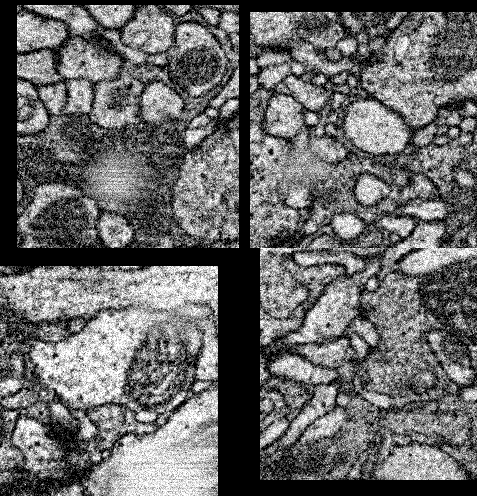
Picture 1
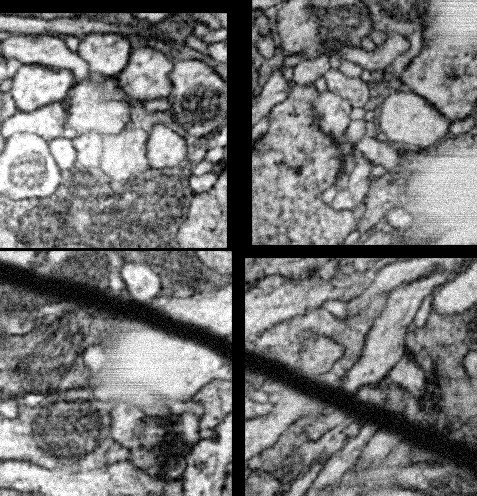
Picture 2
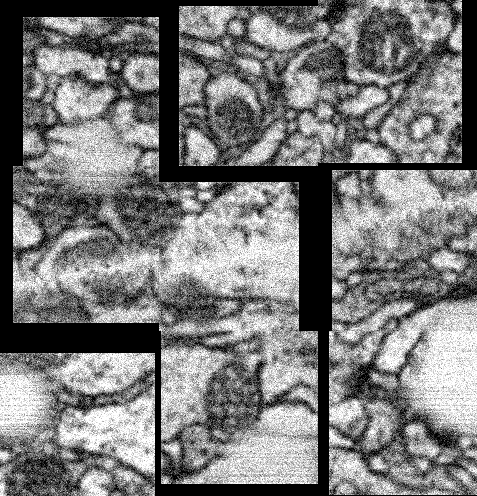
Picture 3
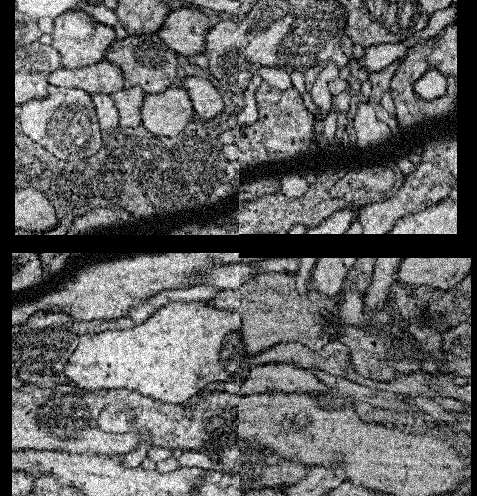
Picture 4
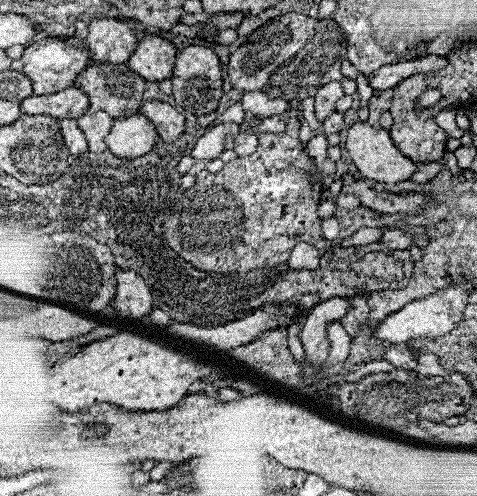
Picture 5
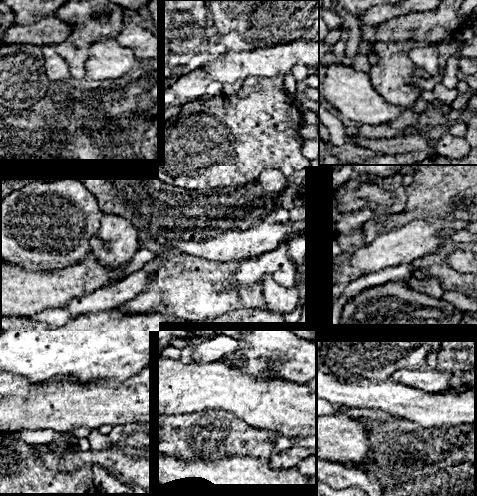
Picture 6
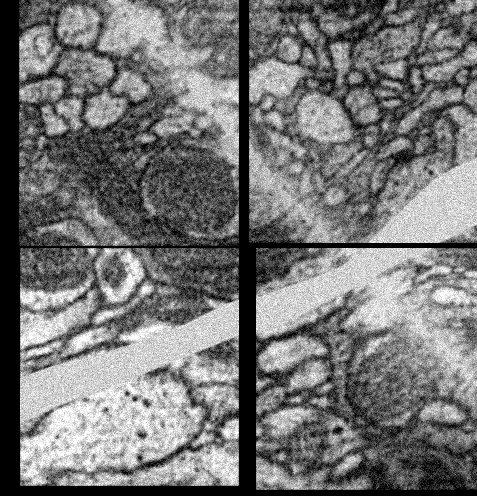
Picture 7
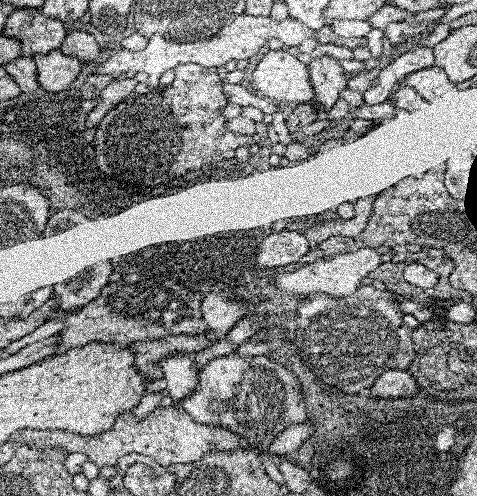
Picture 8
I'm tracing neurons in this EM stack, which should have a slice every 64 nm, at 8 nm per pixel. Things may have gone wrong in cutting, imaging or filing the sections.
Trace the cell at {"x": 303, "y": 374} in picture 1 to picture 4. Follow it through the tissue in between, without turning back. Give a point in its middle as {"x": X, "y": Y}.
{"x": 290, "y": 378}

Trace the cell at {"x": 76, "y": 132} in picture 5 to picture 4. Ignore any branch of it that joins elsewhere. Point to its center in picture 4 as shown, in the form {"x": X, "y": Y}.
{"x": 105, "y": 111}

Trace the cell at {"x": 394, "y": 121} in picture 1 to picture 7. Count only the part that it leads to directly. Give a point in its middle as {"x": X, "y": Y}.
{"x": 319, "y": 116}

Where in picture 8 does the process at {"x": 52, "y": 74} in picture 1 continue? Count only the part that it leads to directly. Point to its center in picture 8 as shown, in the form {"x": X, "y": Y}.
{"x": 0, "y": 50}

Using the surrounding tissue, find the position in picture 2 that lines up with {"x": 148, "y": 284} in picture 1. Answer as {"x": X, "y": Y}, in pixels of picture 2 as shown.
{"x": 213, "y": 310}

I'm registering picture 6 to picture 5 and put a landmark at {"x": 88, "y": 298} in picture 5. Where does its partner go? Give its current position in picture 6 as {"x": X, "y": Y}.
{"x": 71, "y": 245}

